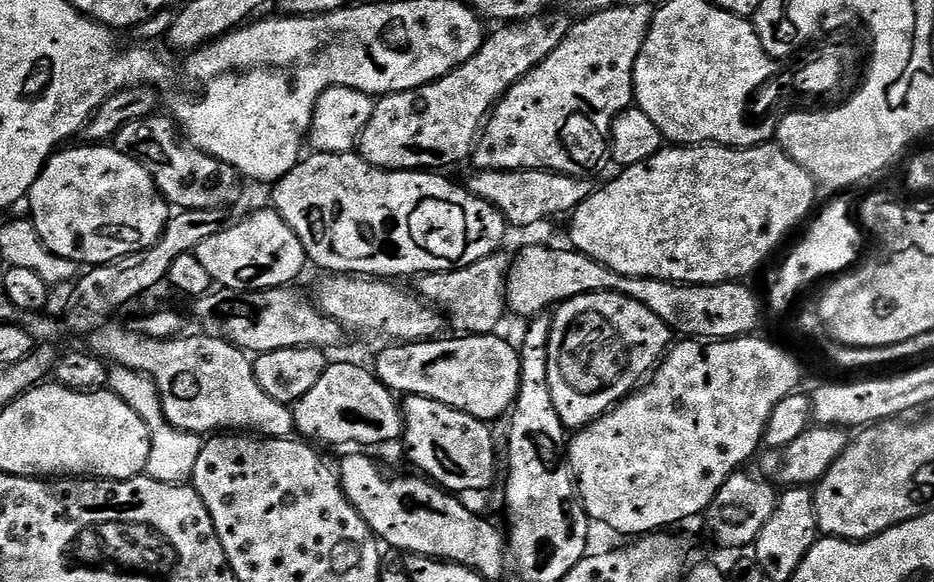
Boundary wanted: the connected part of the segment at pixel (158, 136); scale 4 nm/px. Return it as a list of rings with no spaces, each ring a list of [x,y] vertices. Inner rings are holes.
[[[153,114],[144,120],[132,120],[122,126],[114,137],[114,147],[140,161],[152,175],[153,182],[160,189],[160,195],[177,209],[224,210],[227,209],[227,204],[238,203],[242,183],[240,173],[218,158],[199,152],[181,139],[171,119],[159,120],[158,117],[159,115]]]

